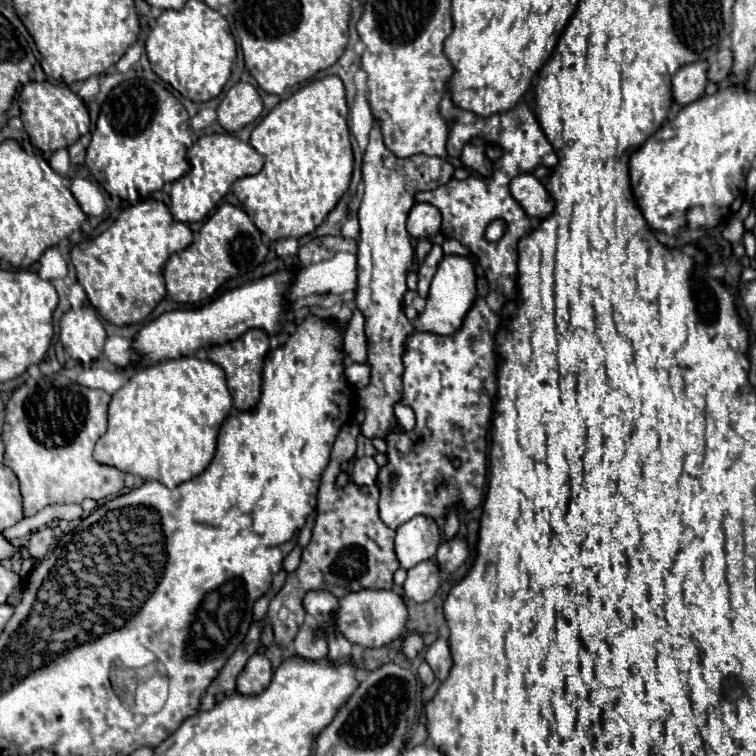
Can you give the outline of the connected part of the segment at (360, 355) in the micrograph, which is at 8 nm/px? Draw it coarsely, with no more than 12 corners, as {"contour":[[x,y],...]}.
{"contour":[[357,308],[347,326],[343,350],[351,362],[367,360],[365,318]]}

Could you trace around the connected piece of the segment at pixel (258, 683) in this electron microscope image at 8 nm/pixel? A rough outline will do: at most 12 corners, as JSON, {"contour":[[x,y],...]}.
{"contour":[[253,654],[237,676],[237,692],[255,696],[271,682],[273,668]]}

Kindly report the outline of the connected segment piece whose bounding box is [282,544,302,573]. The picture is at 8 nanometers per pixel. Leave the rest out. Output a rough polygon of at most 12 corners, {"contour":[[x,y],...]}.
{"contour":[[297,544],[282,567],[287,573],[298,568],[302,548]]}

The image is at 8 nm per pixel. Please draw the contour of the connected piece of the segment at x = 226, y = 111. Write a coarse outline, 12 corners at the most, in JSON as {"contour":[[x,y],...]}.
{"contour":[[231,86],[217,108],[227,132],[237,132],[263,112],[259,92]]}

